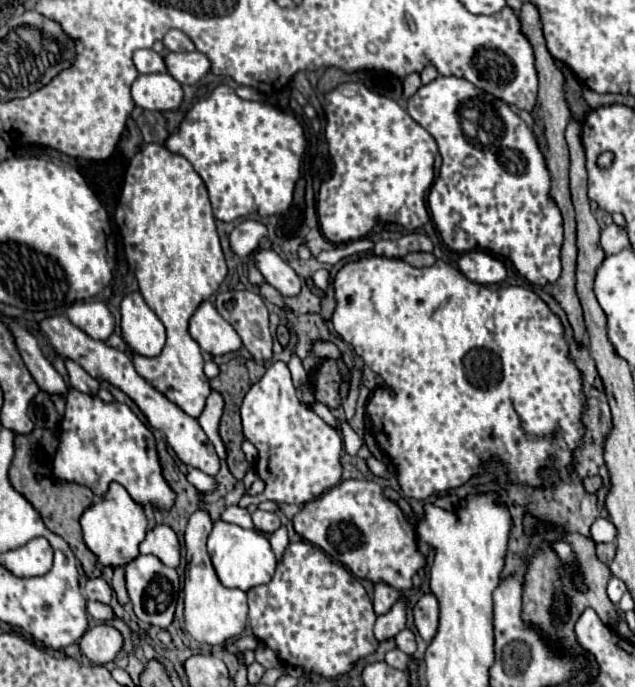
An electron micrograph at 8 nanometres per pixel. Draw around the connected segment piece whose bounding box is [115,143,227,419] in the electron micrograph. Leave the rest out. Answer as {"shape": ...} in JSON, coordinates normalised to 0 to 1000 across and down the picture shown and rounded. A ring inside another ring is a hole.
{"shape":[[[235,208],[203,237],[181,323],[197,348],[197,374],[216,403],[219,424],[263,479],[254,517],[225,520],[206,511],[209,531],[247,569],[310,610],[323,595],[332,563],[320,543],[320,525],[313,525],[320,523],[317,508],[298,488],[298,464],[357,400],[323,266],[291,229],[263,220],[257,211]]]}

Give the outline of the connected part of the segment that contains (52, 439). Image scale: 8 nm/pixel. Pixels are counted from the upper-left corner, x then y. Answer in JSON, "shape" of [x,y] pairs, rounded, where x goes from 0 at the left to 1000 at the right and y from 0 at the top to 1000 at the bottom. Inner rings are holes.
{"shape":[[[52,624],[46,633],[24,633],[24,665],[14,683],[14,700],[20,712],[39,721],[39,726],[46,726],[46,732],[61,744],[71,764],[109,790],[118,811],[128,817],[134,834],[146,837],[153,814],[134,796],[124,764],[128,747],[146,732],[146,718],[140,715],[140,709],[128,709],[124,703],[83,703],[83,697],[77,697],[77,686],[83,686],[83,656],[90,656],[90,645],[93,633],[80,624]],[[77,659],[80,659],[80,674],[77,674]],[[58,691],[65,691],[65,697],[58,697]]]}

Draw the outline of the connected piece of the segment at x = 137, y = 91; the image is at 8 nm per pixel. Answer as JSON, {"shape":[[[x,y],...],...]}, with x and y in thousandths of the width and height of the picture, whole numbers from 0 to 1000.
{"shape":[[[266,106],[219,109],[206,138],[213,153],[235,162],[276,162],[288,150],[288,127]]]}

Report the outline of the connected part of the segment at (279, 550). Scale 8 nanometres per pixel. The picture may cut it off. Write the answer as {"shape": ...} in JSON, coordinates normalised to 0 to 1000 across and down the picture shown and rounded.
{"shape":[[[443,767],[443,770],[436,770],[430,779],[427,779],[427,796],[430,796],[430,802],[433,802],[433,811],[436,811],[436,820],[443,817],[443,808],[446,808],[446,802],[449,802],[449,796],[455,793],[455,787],[452,787],[452,770],[449,767]]]}

